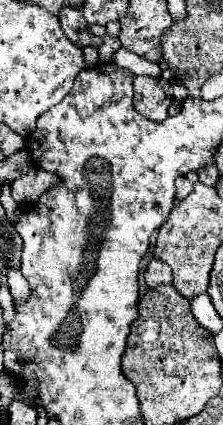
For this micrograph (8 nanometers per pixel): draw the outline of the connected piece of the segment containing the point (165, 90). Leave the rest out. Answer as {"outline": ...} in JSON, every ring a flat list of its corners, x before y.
{"outline":[[134,76,134,108,142,116,150,120,164,120,172,100,172,86,168,86,168,82,158,86,158,78]]}

